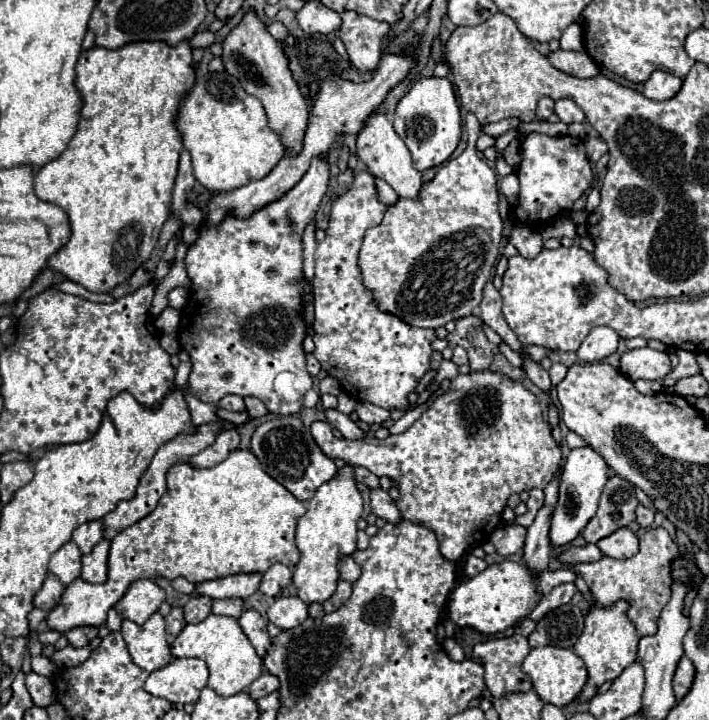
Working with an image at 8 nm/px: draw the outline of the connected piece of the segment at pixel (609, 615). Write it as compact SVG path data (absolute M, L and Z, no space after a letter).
M618 600L610 606L598 606L598 604L590 606L590 610L584 618L584 632L572 648L574 654L578 654L584 660L586 670L588 670L588 682L586 682L582 694L578 696L580 702L590 700L596 694L598 686L602 686L608 680L618 678L618 674L622 674L622 670L636 660L640 634L626 616L628 608L630 608L630 604L626 600Z

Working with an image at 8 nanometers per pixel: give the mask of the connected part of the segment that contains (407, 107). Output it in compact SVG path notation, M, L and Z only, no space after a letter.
M434 76L414 82L396 106L394 130L412 152L412 164L416 170L426 170L446 162L456 150L462 134L462 118L452 82Z

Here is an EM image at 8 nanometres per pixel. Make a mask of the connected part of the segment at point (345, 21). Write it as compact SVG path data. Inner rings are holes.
M344 10L340 16L342 16L342 26L338 36L346 46L352 66L360 74L374 72L380 64L382 58L380 44L382 38L390 32L390 24L368 18L354 10Z

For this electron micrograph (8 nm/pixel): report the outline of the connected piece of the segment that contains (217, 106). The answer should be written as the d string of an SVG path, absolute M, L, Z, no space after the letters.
M214 72L214 74L202 74L194 88L188 92L188 96L182 100L180 112L178 112L178 130L182 134L184 148L192 154L192 166L196 180L206 186L210 192L226 192L240 186L246 186L250 180L264 178L276 164L278 158L284 154L284 146L280 136L270 130L266 112L262 108L262 102L250 94L246 94L236 78L230 78L226 72Z

